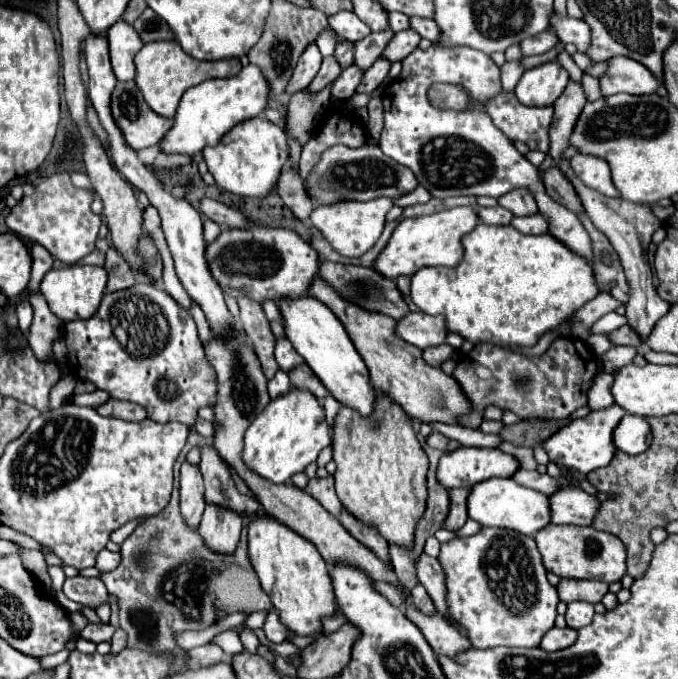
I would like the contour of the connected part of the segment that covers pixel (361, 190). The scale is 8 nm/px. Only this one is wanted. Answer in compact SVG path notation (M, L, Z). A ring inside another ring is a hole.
M373 144L361 148L329 148L329 152L323 154L323 160L319 160L319 164L315 166L315 172L311 172L309 182L305 184L307 192L317 204L333 204L339 200L373 200L379 196L401 198L413 192L417 186L419 180L409 168L391 160L381 152L379 146Z

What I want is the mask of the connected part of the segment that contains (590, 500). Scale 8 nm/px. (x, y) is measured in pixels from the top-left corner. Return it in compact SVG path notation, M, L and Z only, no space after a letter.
M567 486L549 496L551 524L589 526L597 508L599 508L599 502L591 494L575 486Z

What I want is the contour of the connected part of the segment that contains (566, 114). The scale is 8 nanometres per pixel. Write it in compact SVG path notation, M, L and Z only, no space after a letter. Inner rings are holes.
M569 78L565 92L553 104L555 118L549 130L549 138L551 138L549 154L553 160L559 160L561 152L567 148L567 136L571 134L571 128L575 126L575 116L579 116L585 102L587 98L581 82L575 82L573 78Z

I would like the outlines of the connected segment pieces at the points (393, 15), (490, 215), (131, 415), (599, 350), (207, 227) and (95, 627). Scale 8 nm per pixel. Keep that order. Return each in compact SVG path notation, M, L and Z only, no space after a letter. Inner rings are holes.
M389 12L387 20L389 20L389 28L393 32L401 32L401 30L409 28L409 18L405 14L401 14L401 12Z
M501 206L477 208L477 214L483 224L511 224L511 220L515 218L513 212L509 212L507 208L501 208Z
M107 400L105 404L101 406L95 406L95 410L101 414L101 416L119 416L123 420L131 420L131 422L139 422L147 416L147 412L135 404L135 402L127 402L127 400Z
M593 334L587 340L587 346L598 357L608 351L613 344L611 344L607 334Z
M206 219L203 222L204 238L207 243L213 242L221 233L221 228L215 222Z
M87 624L83 630L81 630L81 638L85 640L93 640L93 642L105 642L105 640L111 640L115 628L111 624Z

